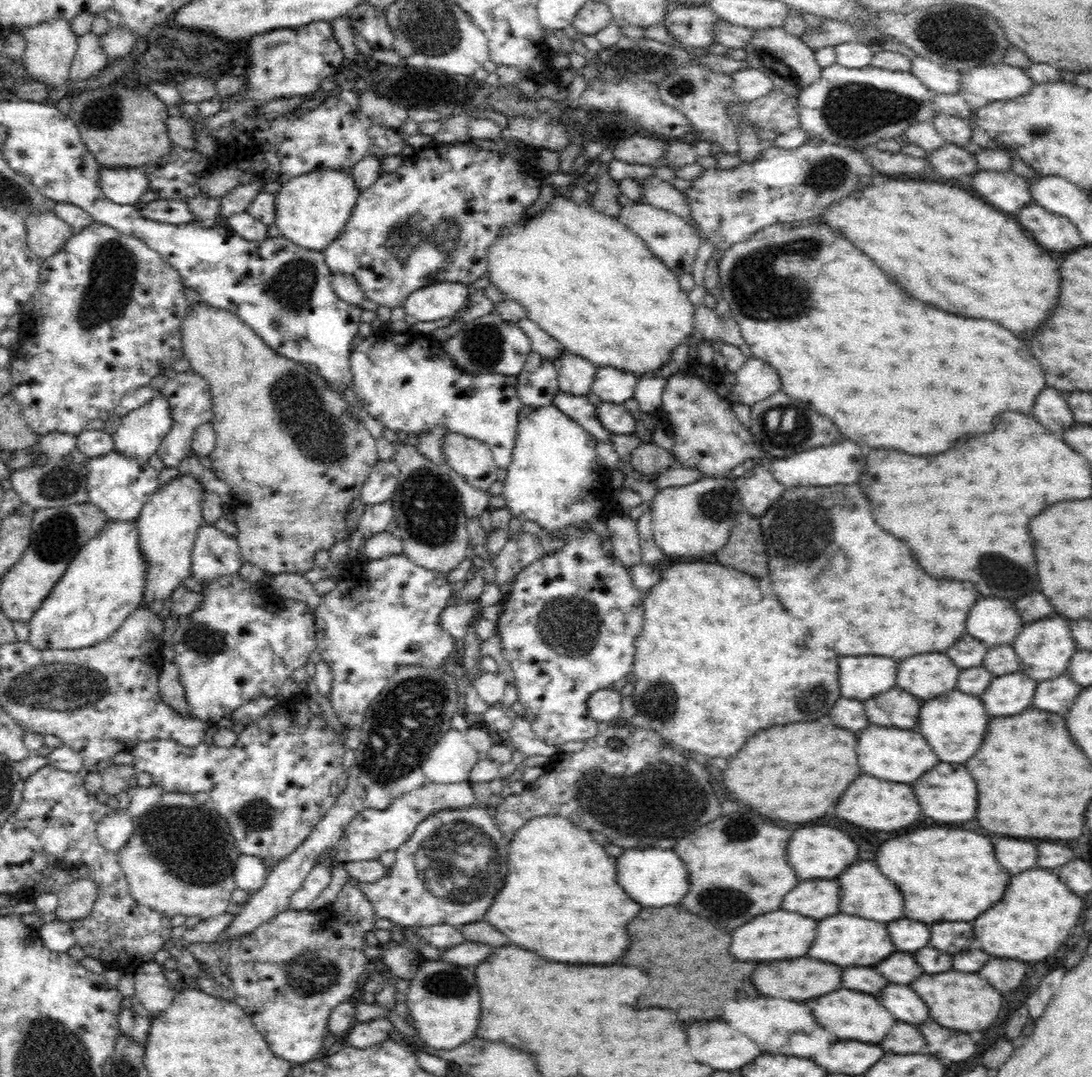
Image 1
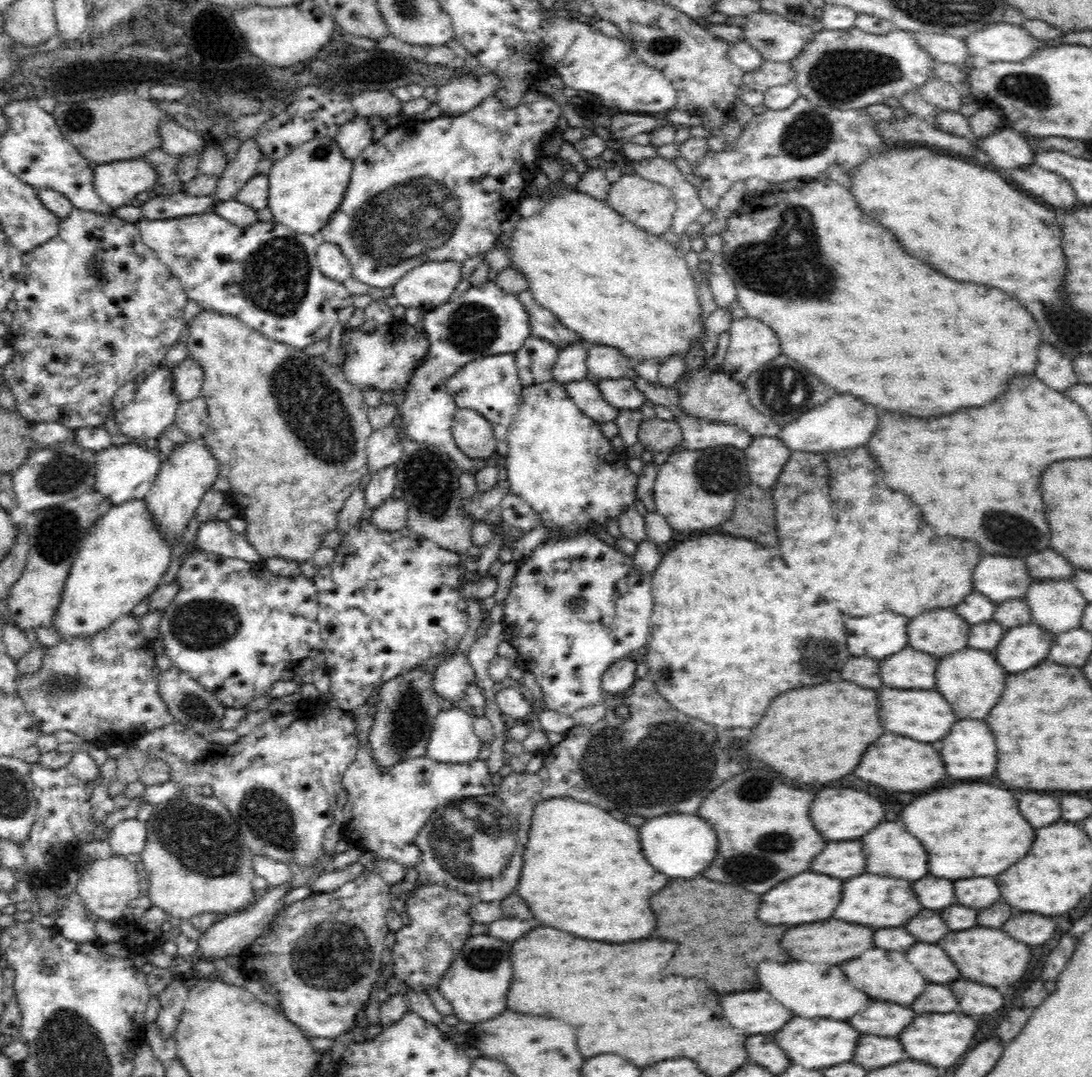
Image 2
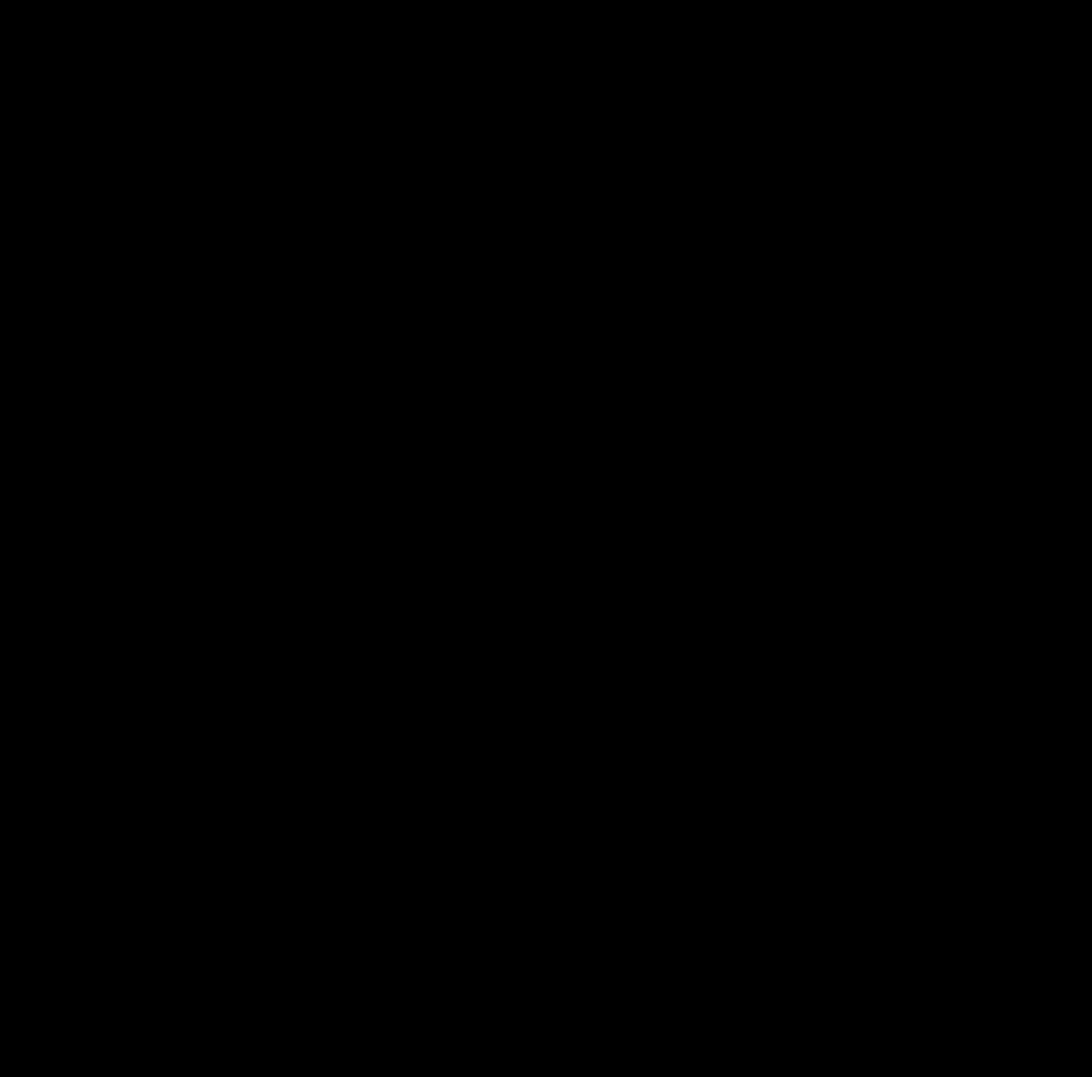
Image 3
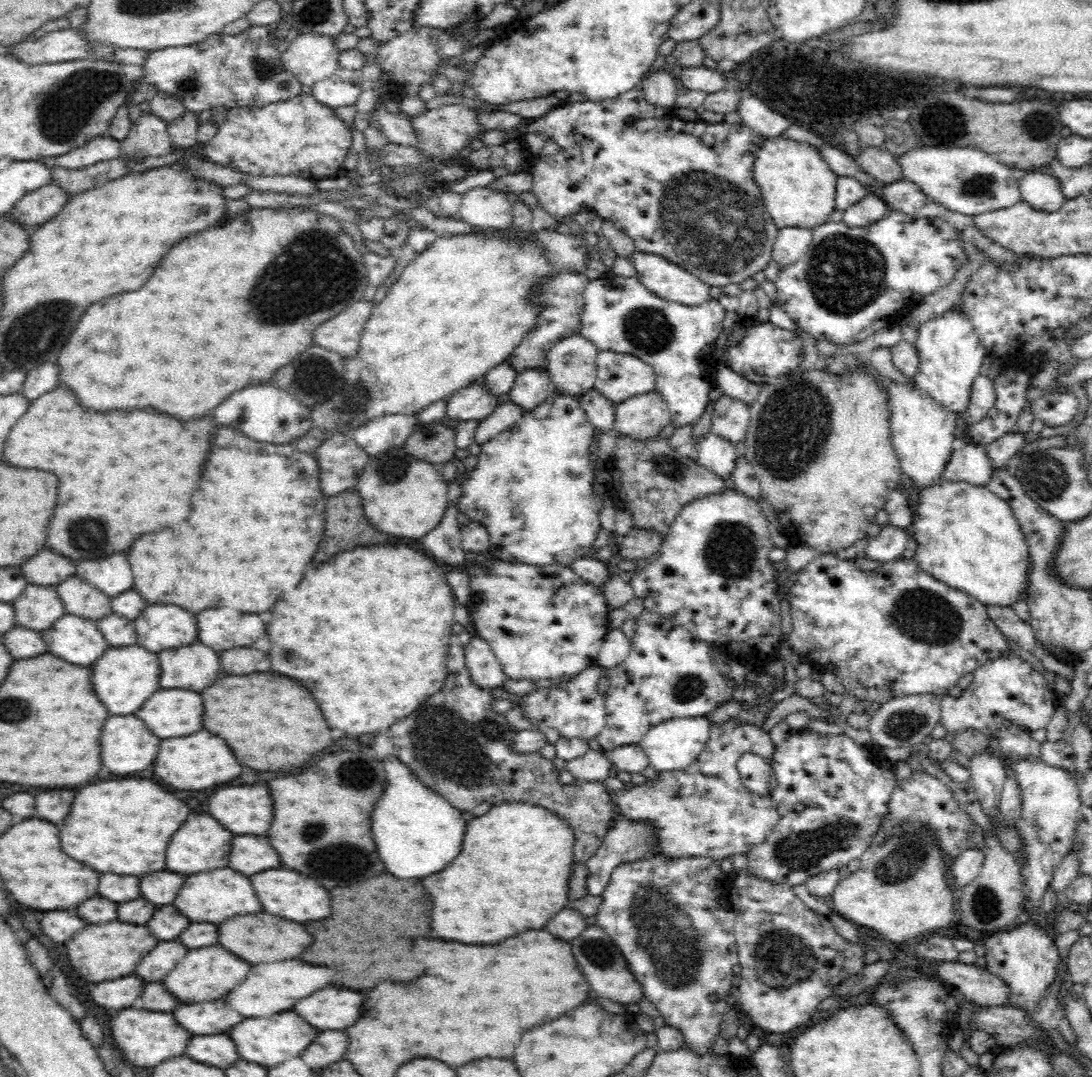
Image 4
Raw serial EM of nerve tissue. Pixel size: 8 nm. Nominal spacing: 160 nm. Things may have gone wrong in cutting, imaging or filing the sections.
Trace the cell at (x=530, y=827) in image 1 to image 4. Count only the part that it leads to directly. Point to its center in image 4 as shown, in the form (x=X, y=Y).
(x=512, y=876)

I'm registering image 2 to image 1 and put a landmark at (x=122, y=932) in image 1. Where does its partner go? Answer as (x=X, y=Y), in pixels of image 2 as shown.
(x=138, y=928)

